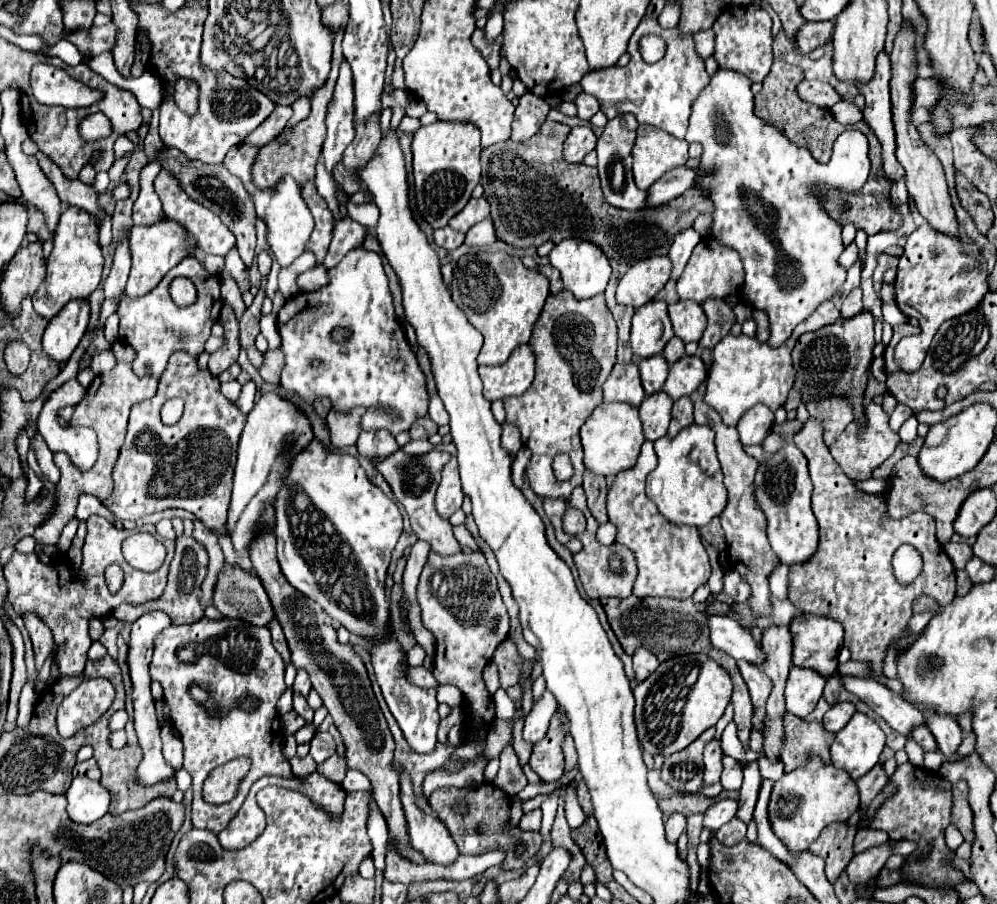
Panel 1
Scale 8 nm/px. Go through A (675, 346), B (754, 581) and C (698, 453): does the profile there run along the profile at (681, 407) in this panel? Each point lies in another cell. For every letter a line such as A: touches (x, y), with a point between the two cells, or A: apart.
A: apart
B: touches (693, 409)
C: touches (680, 430)

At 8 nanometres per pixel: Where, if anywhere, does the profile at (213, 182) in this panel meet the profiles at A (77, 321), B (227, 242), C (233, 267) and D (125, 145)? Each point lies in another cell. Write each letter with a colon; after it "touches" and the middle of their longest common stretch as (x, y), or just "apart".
A: apart
B: touches (201, 203)
C: touches (241, 259)
D: apart

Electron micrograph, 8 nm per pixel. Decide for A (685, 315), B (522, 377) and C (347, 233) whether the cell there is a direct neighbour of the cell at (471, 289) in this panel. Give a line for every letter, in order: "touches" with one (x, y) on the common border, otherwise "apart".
A: apart
B: touches (505, 361)
C: apart

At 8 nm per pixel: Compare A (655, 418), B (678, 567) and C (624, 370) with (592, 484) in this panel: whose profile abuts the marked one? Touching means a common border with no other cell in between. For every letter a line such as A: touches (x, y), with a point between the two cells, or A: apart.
A: apart
B: touches (605, 505)
C: apart

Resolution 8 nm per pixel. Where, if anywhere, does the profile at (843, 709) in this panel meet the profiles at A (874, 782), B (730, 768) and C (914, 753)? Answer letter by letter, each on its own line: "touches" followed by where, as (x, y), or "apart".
A: apart
B: apart
C: apart

